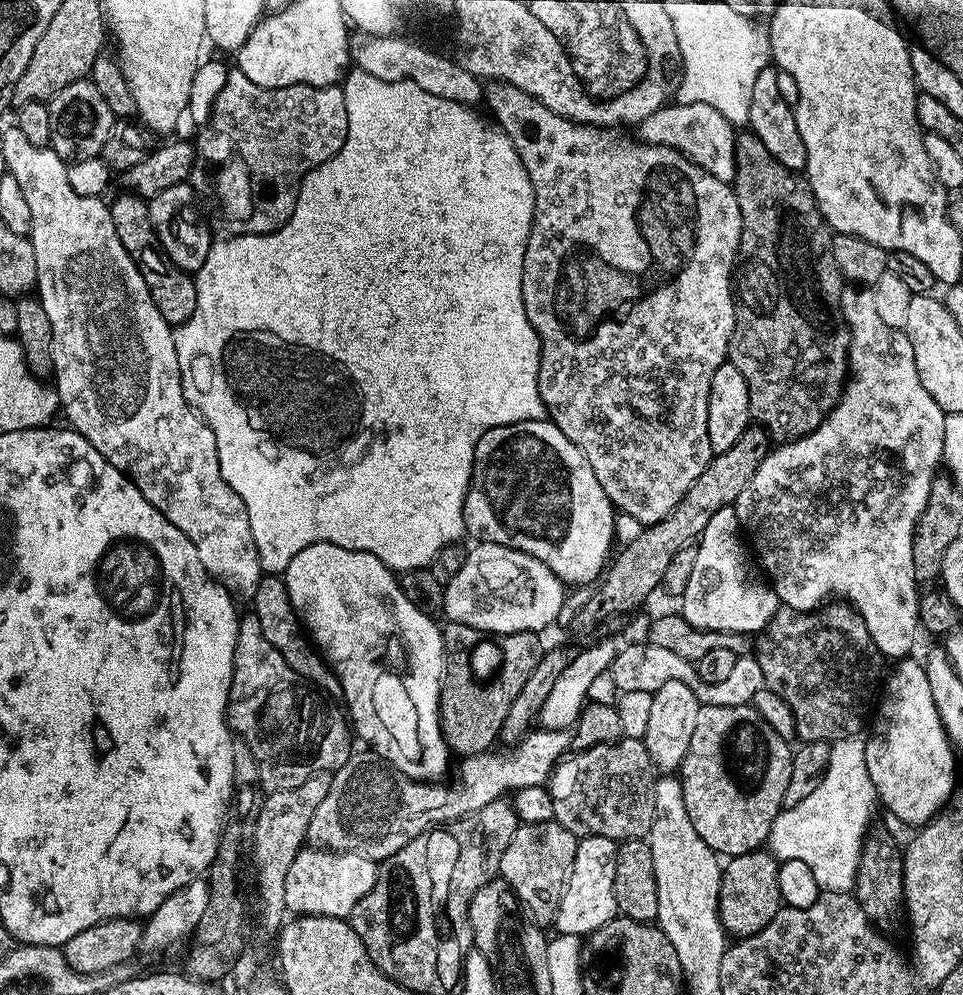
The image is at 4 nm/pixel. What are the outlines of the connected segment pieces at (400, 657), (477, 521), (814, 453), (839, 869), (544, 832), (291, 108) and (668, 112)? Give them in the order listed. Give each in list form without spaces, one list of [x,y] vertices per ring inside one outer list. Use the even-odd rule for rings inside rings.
[[[318,542],[314,546],[306,546],[306,550],[298,550],[298,554],[294,554],[290,566],[286,566],[286,570],[282,573],[282,579],[290,594],[292,609],[296,611],[296,616],[300,619],[305,633],[310,637],[311,643],[315,645],[320,655],[324,657],[328,667],[336,673],[340,680],[342,700],[352,707],[350,724],[355,735],[359,739],[361,736],[369,744],[365,745],[380,759],[388,761],[393,768],[400,772],[407,772],[411,780],[439,781],[443,777],[440,775],[448,768],[448,756],[450,757],[448,743],[444,741],[444,735],[440,729],[440,682],[444,678],[444,634],[441,625],[439,623],[436,625],[437,621],[433,617],[422,614],[422,610],[418,610],[418,606],[414,606],[414,602],[410,602],[410,598],[406,598],[406,594],[402,594],[400,581],[394,575],[393,569],[386,567],[381,560],[374,558],[374,554],[369,552],[355,552],[342,546]]]
[[[547,418],[542,420],[518,420],[506,426],[488,428],[486,434],[482,434],[480,441],[474,446],[472,481],[468,484],[468,493],[464,499],[464,526],[467,535],[469,537],[473,536],[473,541],[501,544],[507,548],[530,554],[534,558],[538,558],[538,562],[542,562],[548,567],[559,580],[564,581],[565,585],[588,584],[592,579],[595,581],[605,571],[606,565],[609,563],[610,553],[613,551],[612,531],[616,528],[615,518],[617,519],[610,498],[606,498],[602,486],[598,486],[598,478],[594,478],[594,470],[590,466],[590,462],[586,462],[582,450],[578,450],[578,446],[574,446],[574,442],[570,442],[570,438],[566,438],[566,434],[562,434],[562,430],[558,430],[558,426],[553,424],[551,420]]]
[[[851,282],[845,283],[841,290],[842,320],[848,325],[850,334],[848,358],[846,367],[850,379],[840,393],[831,412],[824,417],[824,421],[813,432],[807,432],[803,438],[791,442],[781,443],[769,451],[768,456],[758,466],[754,478],[746,482],[746,490],[738,494],[734,505],[736,516],[740,520],[741,529],[752,539],[755,559],[759,567],[766,573],[772,588],[776,591],[777,601],[785,608],[793,608],[799,612],[811,612],[831,601],[839,598],[855,608],[857,614],[866,622],[866,630],[870,630],[870,638],[874,646],[878,646],[880,655],[885,658],[904,658],[916,644],[916,632],[920,627],[920,596],[918,585],[914,578],[914,530],[922,510],[926,510],[926,498],[930,498],[930,486],[936,481],[938,469],[944,458],[944,417],[946,413],[940,409],[938,402],[926,394],[926,386],[922,386],[922,378],[918,378],[918,366],[914,366],[914,346],[910,346],[910,338],[901,329],[886,326],[882,318],[878,318],[878,309],[874,303],[871,287],[857,286]]]
[[[853,738],[832,744],[825,776],[796,806],[784,808],[774,818],[766,841],[767,851],[777,860],[797,860],[810,866],[814,882],[826,892],[851,893],[856,886],[858,858],[869,835],[868,823],[878,809],[874,782],[866,770],[864,740]]]
[[[555,818],[533,824],[517,823],[514,838],[510,838],[510,846],[502,854],[498,876],[510,885],[517,901],[528,907],[527,915],[537,925],[551,925],[555,921],[556,907],[574,862],[577,843],[578,837]]]
[[[239,70],[229,71],[222,90],[212,103],[208,123],[197,131],[200,133],[194,139],[194,187],[201,197],[209,196],[216,203],[216,212],[228,234],[267,236],[287,225],[296,210],[296,198],[304,175],[327,164],[329,158],[338,154],[338,150],[344,146],[347,129],[343,87],[315,88],[295,84],[285,88],[263,88],[250,82],[250,78]]]
[[[668,102],[664,107],[650,114],[638,124],[639,139],[646,144],[661,144],[674,148],[687,156],[693,164],[706,170],[714,178],[732,184],[736,179],[736,137],[734,126],[722,118],[714,106],[706,106],[700,102],[678,104]]]

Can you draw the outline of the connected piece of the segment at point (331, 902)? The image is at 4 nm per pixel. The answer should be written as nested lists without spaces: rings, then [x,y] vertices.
[[[301,850],[290,862],[286,873],[286,906],[288,912],[301,916],[351,917],[354,906],[376,881],[377,861],[360,856],[357,852],[329,852]]]

